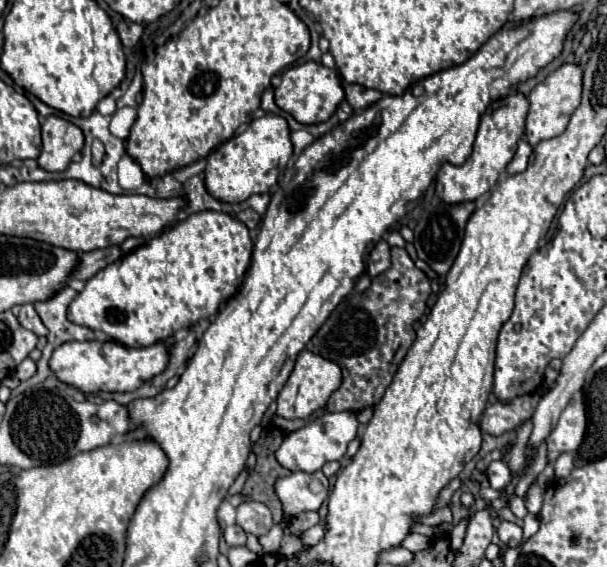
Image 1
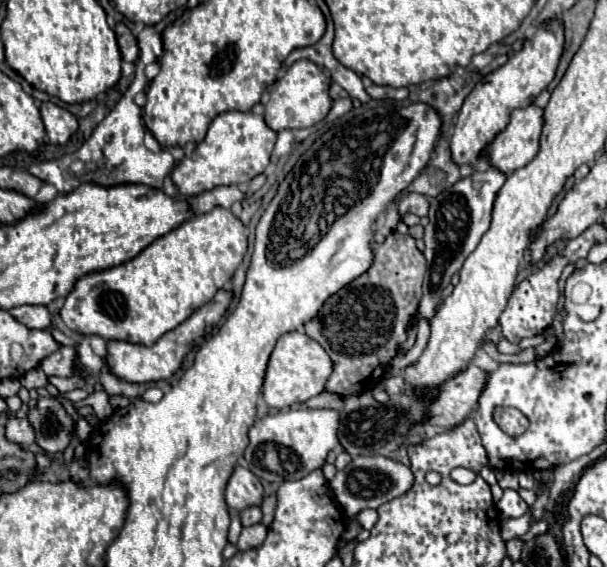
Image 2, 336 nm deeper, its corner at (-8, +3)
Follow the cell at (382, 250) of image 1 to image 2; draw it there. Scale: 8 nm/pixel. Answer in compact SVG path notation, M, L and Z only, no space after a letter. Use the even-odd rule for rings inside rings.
M408 193L402 197L402 201L398 203L398 215L404 217L408 213L414 213L414 215L426 215L428 213L428 201L424 195L418 195L418 193Z

